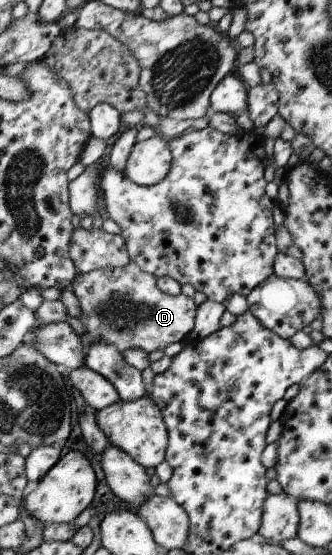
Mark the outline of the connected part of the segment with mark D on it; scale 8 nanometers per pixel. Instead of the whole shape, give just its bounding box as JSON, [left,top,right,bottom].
[72,262,197,357]

